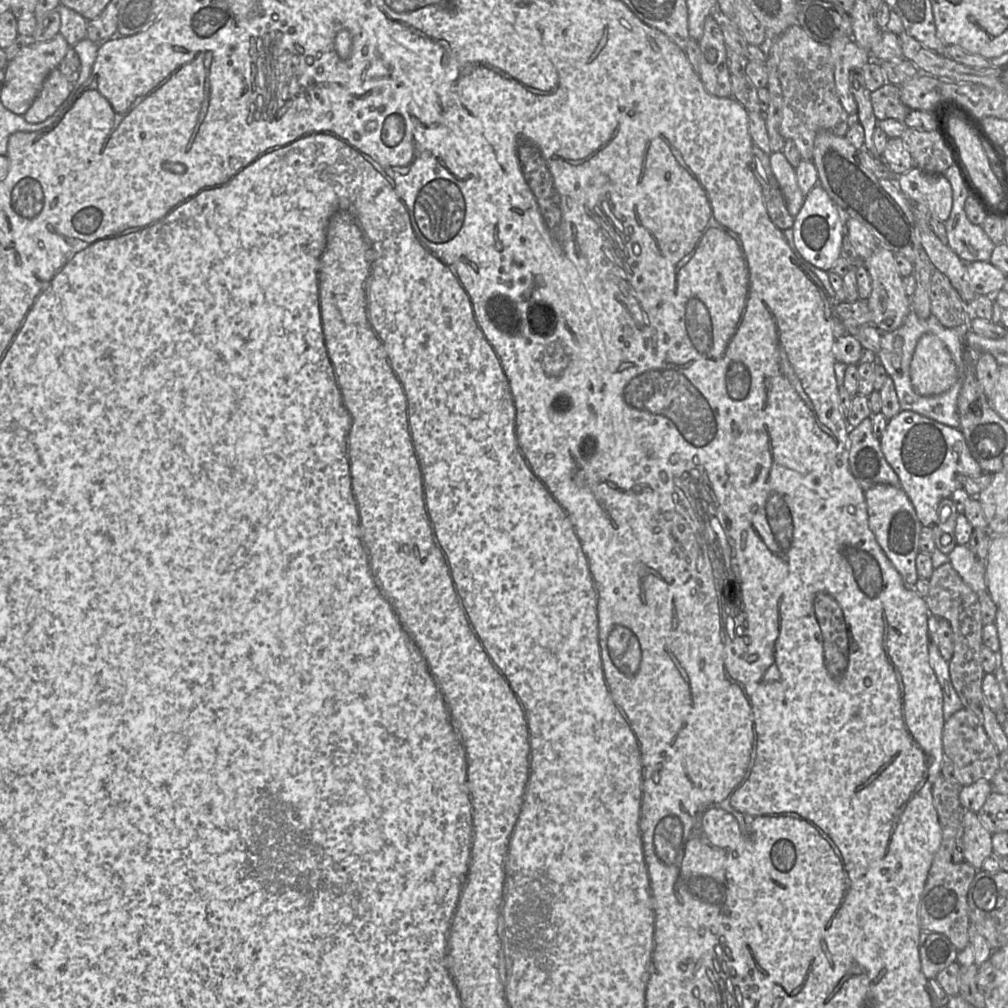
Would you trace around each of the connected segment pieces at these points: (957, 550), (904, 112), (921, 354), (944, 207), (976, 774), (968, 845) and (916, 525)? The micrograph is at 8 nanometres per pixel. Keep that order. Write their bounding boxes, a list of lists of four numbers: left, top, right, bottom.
[[948,545,987,593],[870,84,912,121],[910,333,956,396],[897,168,953,222],[940,708,1000,786],[961,811,993,870],[865,484,923,587]]

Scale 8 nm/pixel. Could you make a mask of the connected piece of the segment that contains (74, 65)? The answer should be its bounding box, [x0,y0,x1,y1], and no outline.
[22,47,80,124]

